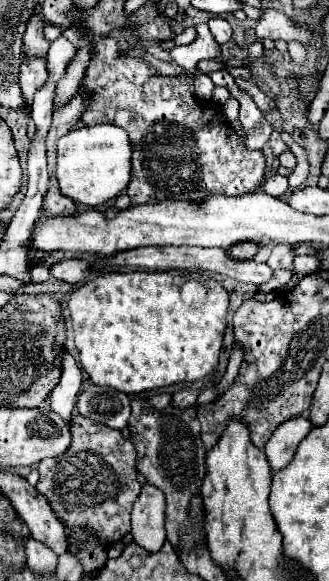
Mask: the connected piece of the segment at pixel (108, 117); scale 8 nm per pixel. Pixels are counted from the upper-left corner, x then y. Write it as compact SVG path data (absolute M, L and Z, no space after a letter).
M101 38L93 46L93 56L83 78L83 100L87 104L81 114L81 122L93 124L115 124L129 134L133 146L131 160L131 182L125 194L131 198L131 206L155 204L163 200L191 200L203 202L207 196L243 196L259 188L263 172L267 168L267 158L263 152L255 152L243 146L237 130L229 124L223 114L223 104L211 100L211 104L201 102L195 96L195 86L191 76L161 76L143 58L125 54L117 40Z

